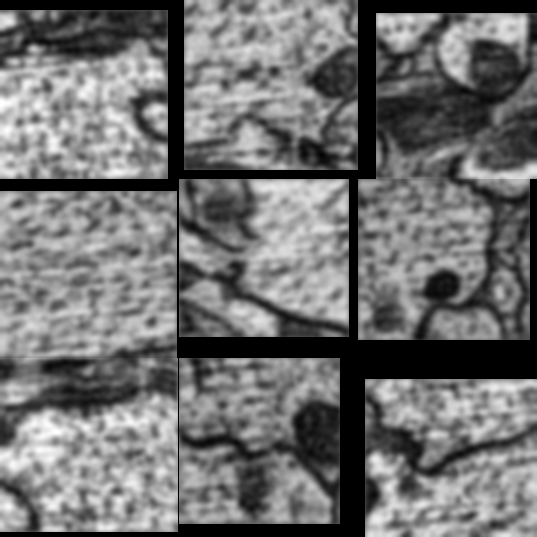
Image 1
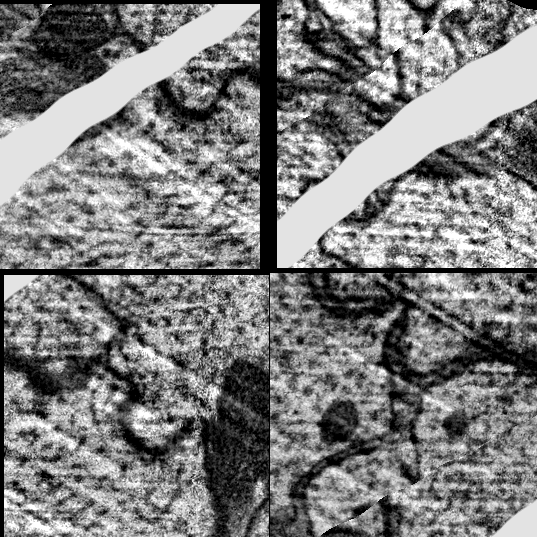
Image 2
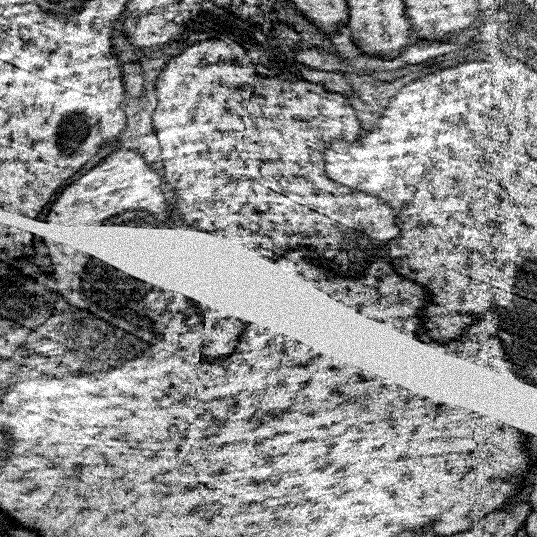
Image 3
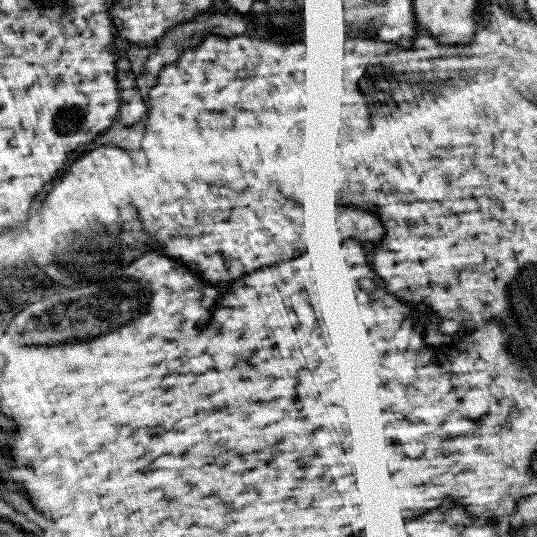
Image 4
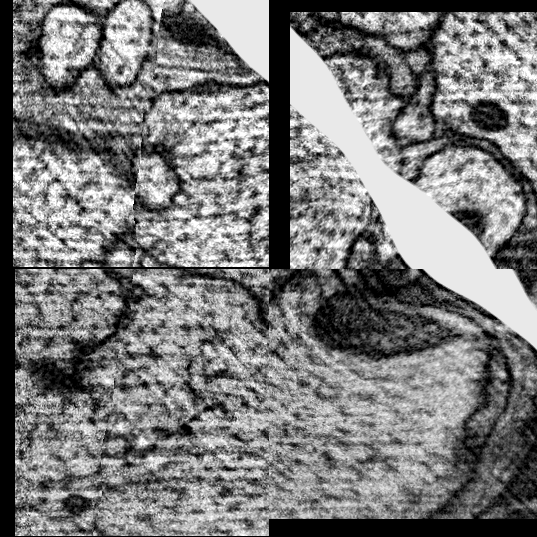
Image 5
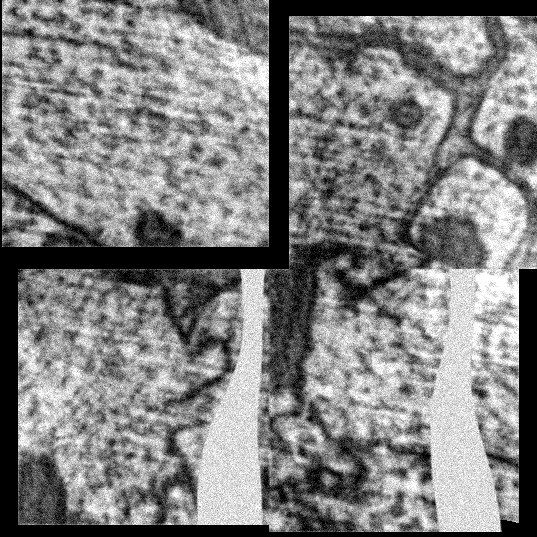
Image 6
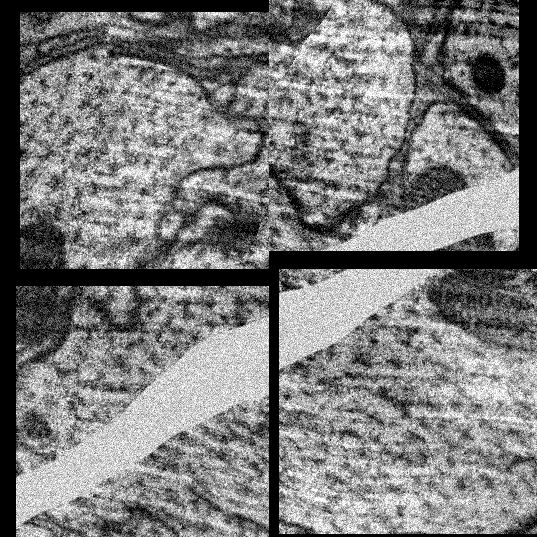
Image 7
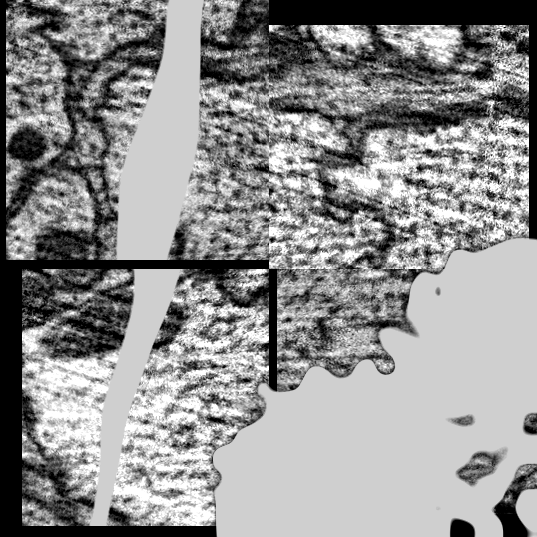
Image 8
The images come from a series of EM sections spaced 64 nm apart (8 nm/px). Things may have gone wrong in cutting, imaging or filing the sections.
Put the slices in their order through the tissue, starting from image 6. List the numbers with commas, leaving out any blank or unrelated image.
6, 2, 3, 7, 4, 5, 8, 1

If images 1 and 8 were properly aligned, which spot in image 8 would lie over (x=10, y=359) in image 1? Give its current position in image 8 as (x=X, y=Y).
(x=327, y=64)

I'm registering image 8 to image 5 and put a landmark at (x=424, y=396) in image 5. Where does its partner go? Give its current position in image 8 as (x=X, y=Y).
(x=63, y=411)

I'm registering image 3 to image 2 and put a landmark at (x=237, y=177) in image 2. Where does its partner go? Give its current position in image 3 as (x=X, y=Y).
(x=258, y=418)

